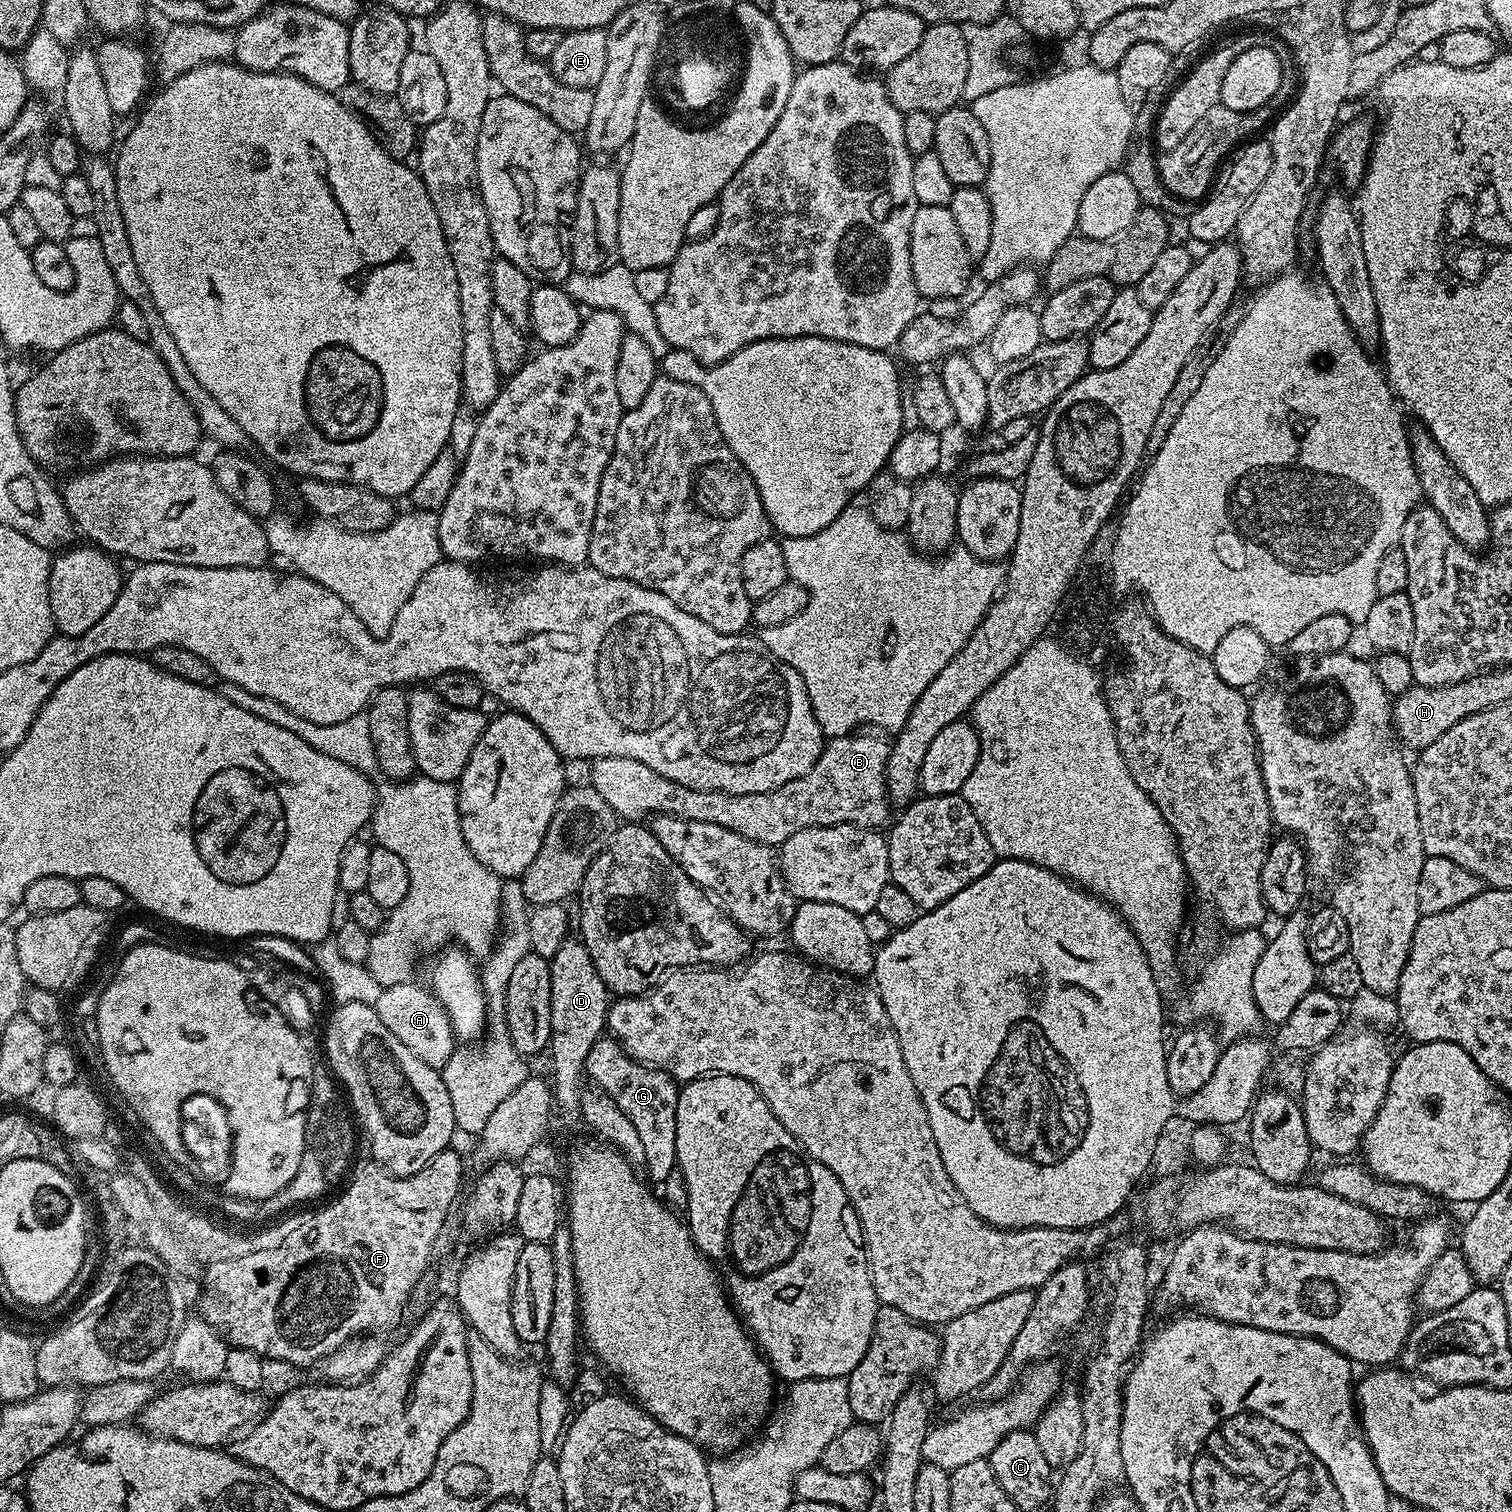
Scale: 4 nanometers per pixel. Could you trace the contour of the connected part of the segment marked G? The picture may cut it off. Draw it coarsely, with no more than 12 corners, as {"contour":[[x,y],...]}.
{"contour":[[594,1042],[587,1079],[618,1104],[663,1182],[676,1166],[681,1085]]}

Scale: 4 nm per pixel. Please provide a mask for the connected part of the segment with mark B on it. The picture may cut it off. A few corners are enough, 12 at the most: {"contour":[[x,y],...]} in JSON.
{"contour":[[829,739],[762,794],[690,790],[634,758],[591,761],[628,822],[677,816],[779,846],[887,825],[889,741]]}

